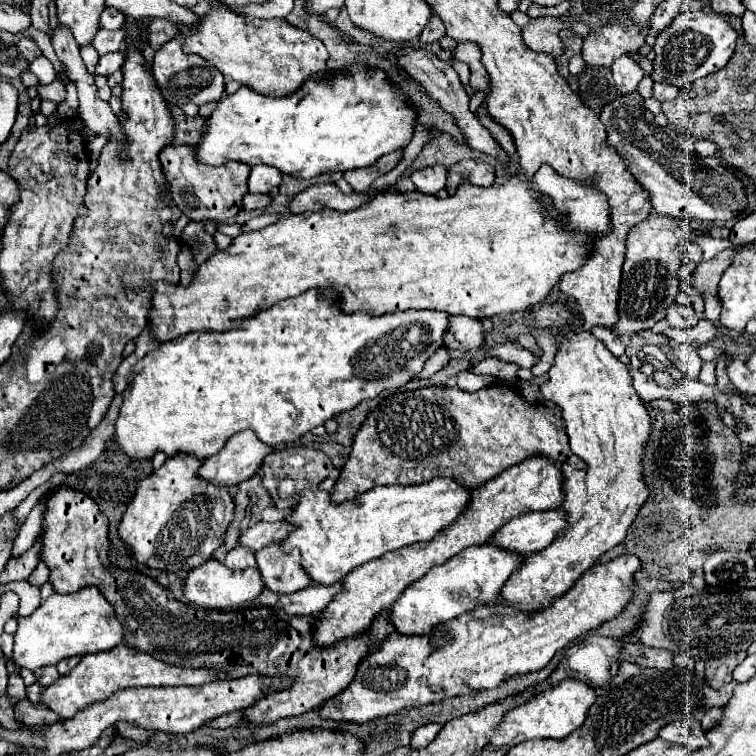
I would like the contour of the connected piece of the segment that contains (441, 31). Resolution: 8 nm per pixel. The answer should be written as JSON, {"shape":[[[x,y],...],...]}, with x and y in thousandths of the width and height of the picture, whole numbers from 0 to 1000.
{"shape":[[[573,21],[573,24],[565,29],[562,40],[557,42],[554,53],[557,53],[560,58],[567,58],[567,56],[578,56],[578,53],[581,53],[581,50],[586,50],[586,48],[589,48],[589,34],[586,34],[583,24]]]}

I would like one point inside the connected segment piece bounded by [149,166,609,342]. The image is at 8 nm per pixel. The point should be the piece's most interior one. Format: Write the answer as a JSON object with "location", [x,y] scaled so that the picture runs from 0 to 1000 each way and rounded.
{"location":[642,332]}

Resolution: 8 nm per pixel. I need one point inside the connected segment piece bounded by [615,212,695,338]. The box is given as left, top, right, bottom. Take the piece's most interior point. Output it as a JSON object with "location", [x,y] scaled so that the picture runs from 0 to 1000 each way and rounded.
{"location":[865,327]}

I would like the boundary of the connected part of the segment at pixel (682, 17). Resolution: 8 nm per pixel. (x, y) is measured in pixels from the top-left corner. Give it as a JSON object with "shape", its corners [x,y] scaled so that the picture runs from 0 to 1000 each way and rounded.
{"shape":[[[903,16],[898,19],[885,37],[880,37],[864,61],[864,69],[869,71],[864,82],[864,106],[890,111],[896,116],[909,116],[919,106],[943,98],[964,82],[964,77],[972,69],[978,42],[967,34],[964,19],[951,16]]]}

